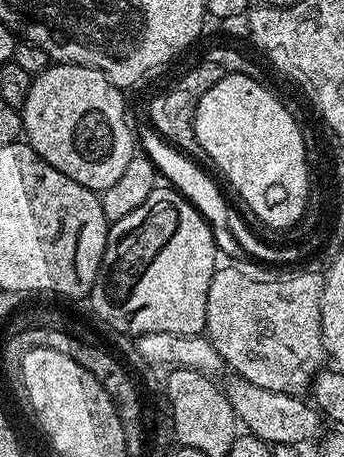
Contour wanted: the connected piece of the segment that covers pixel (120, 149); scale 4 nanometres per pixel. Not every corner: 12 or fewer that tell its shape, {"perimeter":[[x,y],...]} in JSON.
{"perimeter":[[54,62],[19,109],[24,142],[88,191],[135,153],[122,88]]}

